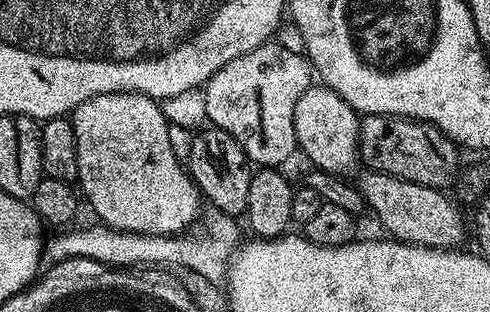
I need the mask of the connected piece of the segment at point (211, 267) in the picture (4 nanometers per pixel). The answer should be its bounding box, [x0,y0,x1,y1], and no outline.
[42,207,240,287]

